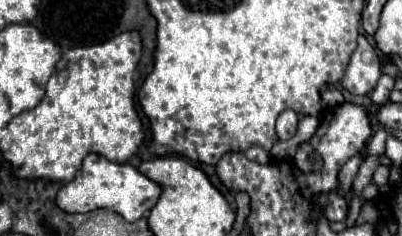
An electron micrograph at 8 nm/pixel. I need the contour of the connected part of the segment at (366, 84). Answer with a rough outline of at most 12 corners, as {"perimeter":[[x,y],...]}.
{"perimeter":[[361,34],[341,84],[363,96],[381,76],[379,56]]}

